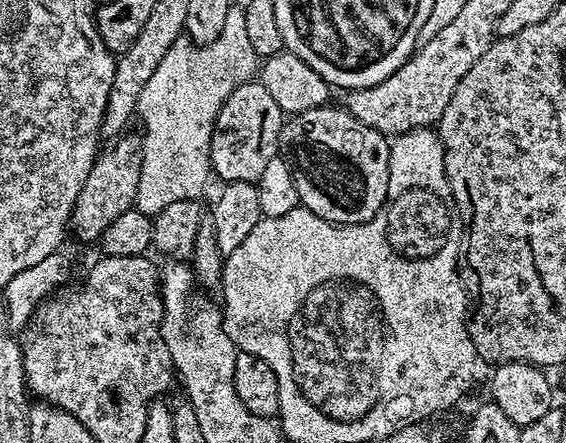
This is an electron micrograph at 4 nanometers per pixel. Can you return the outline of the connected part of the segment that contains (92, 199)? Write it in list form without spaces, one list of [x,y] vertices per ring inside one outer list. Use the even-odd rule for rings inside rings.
[[[129,134],[113,139],[108,149],[101,151],[96,157],[90,174],[86,174],[86,186],[82,186],[82,194],[78,194],[78,202],[72,211],[70,221],[71,235],[80,240],[99,241],[100,236],[118,218],[118,214],[126,214],[136,202],[138,194],[138,178],[140,177],[141,141]]]

